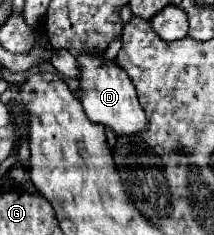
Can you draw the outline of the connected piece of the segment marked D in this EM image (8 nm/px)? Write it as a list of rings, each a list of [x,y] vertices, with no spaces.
[[[78,55],[80,63],[84,63],[84,75],[80,77],[80,87],[84,87],[84,99],[82,107],[88,115],[88,119],[92,123],[104,125],[110,131],[114,131],[114,135],[136,135],[140,131],[148,129],[148,119],[138,103],[136,97],[136,89],[132,85],[132,81],[128,79],[128,75],[124,75],[124,71],[120,67],[116,67],[112,61],[102,65],[102,57],[100,55]]]

